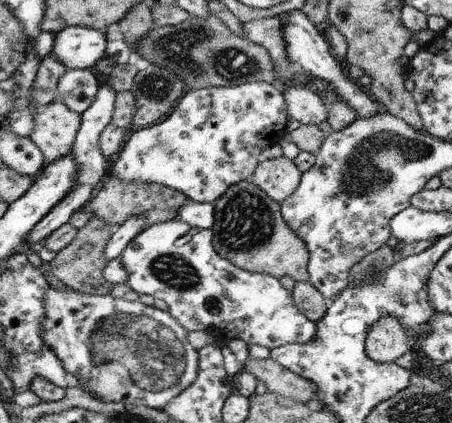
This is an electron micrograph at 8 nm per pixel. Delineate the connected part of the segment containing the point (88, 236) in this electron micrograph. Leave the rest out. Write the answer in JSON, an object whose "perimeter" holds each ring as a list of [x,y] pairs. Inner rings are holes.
{"perimeter":[[[91,215],[86,224],[77,229],[74,239],[55,253],[50,262],[43,262],[40,270],[46,270],[50,276],[60,280],[72,291],[96,295],[111,294],[115,287],[103,278],[102,270],[107,262],[104,258],[104,244],[110,240],[114,229],[114,226]]]}

